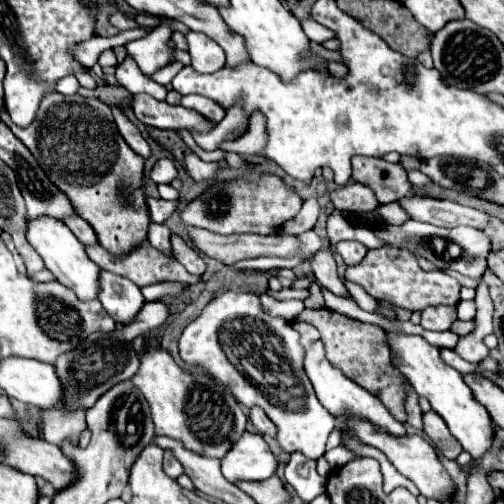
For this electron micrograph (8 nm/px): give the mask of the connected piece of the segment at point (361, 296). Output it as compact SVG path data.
M346 281L346 287L348 287L348 293L354 297L354 301L356 301L364 311L370 311L370 313L378 311L378 301L376 301L374 297L370 297L360 285Z

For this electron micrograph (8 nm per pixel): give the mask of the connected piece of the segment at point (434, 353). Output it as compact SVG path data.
M388 331L388 343L392 351L392 363L398 367L406 379L410 379L412 387L416 389L418 395L426 397L432 405L432 409L446 421L450 433L460 441L462 449L472 455L472 459L482 459L494 441L494 421L486 407L476 401L472 395L472 389L466 387L462 375L448 367L438 353L438 347L430 345L424 337L420 335L400 335L394 331Z

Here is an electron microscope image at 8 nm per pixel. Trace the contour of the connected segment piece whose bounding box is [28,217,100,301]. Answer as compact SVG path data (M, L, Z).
M42 217L28 223L28 241L44 259L46 269L54 273L56 281L70 287L80 301L94 301L98 299L98 285L100 285L100 267L86 255L84 243L78 243L74 233L58 219Z

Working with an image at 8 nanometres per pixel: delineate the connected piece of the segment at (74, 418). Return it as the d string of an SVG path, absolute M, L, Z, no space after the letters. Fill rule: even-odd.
M80 407L76 411L44 411L44 425L42 425L42 439L62 447L64 441L78 443L82 431L86 429L84 413L86 409Z

